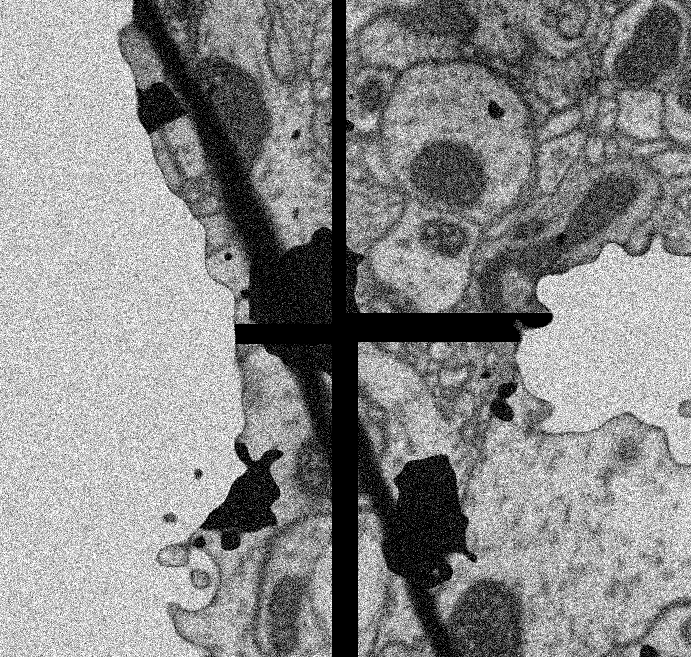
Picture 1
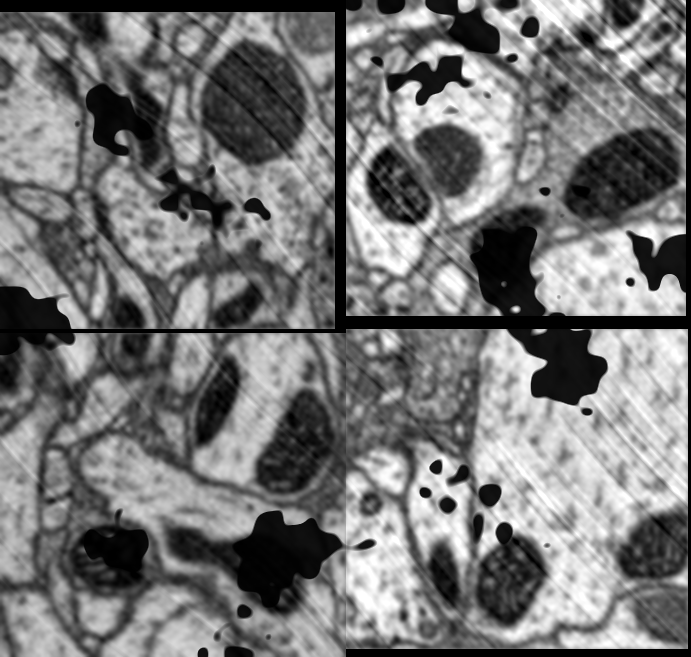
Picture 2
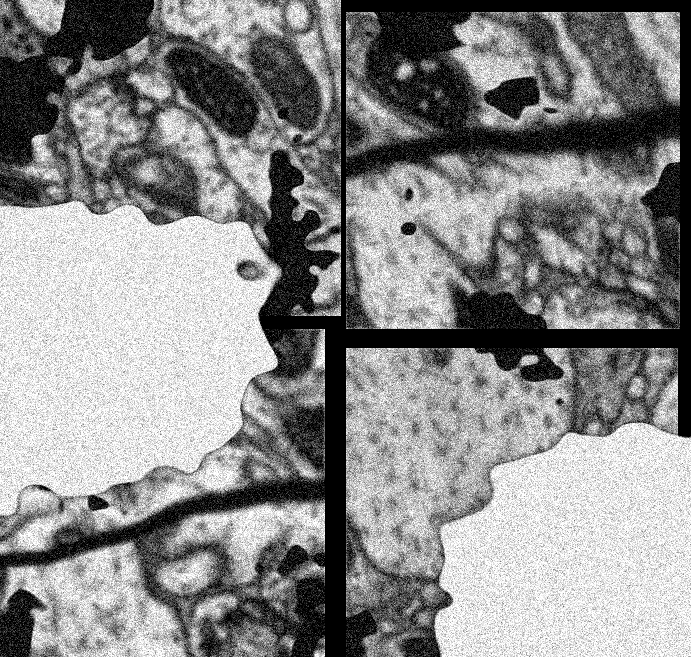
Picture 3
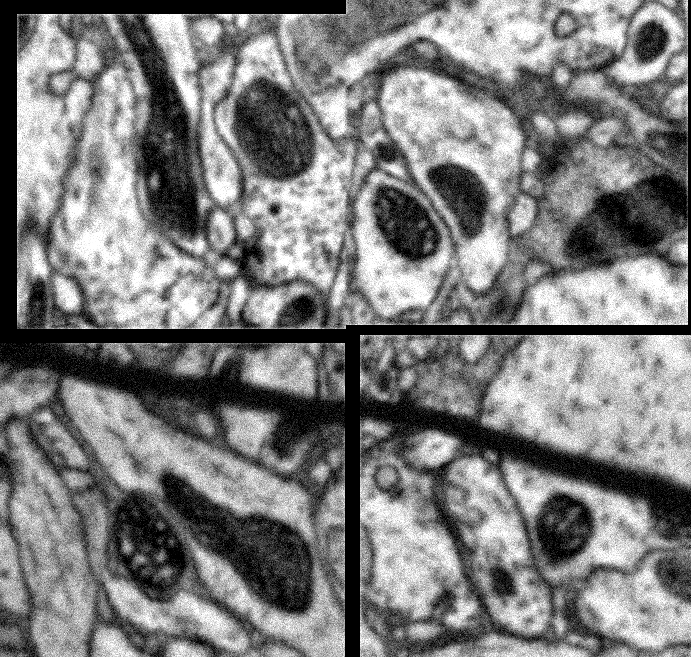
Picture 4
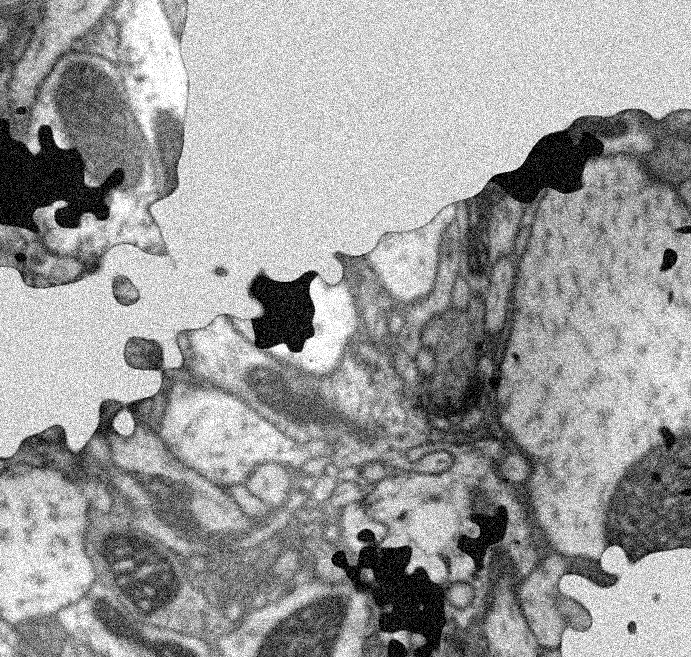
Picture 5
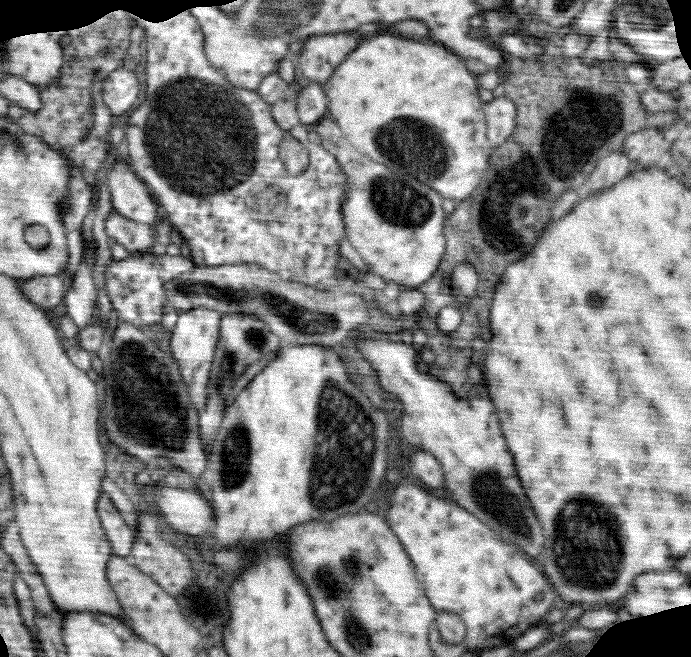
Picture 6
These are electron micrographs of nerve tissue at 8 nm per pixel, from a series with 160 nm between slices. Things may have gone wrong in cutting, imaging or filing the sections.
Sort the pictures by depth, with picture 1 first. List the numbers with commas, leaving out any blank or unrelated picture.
1, 6, 2, 4, 3, 5

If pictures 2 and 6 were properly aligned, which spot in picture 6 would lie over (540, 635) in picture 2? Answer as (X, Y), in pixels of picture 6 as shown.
(636, 563)

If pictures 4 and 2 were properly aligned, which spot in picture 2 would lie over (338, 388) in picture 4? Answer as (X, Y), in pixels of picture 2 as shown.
(343, 343)

